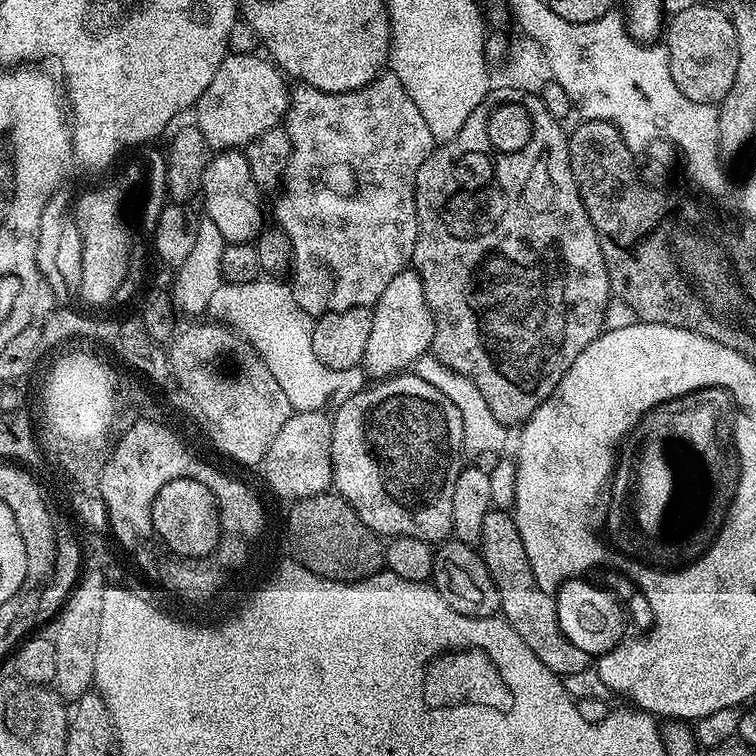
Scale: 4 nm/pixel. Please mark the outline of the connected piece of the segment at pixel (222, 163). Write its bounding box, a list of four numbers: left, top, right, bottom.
[200,150,266,244]

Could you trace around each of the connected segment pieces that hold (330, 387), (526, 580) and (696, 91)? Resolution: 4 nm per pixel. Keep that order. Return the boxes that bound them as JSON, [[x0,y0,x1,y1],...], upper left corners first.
[[219,278,366,412],[478,510,594,678],[666,4,738,105]]

